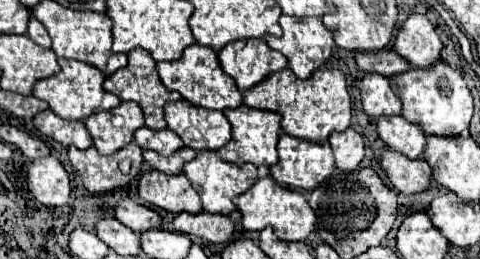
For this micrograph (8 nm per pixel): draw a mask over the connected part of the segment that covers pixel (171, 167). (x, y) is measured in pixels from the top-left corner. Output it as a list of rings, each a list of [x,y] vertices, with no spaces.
[[[182,147],[170,157],[158,155],[156,151],[144,151],[142,157],[144,157],[146,163],[152,165],[152,169],[158,169],[158,171],[162,171],[166,175],[176,175],[176,173],[182,173],[182,165],[186,161],[192,161],[196,157],[196,151],[188,149],[188,147]]]

